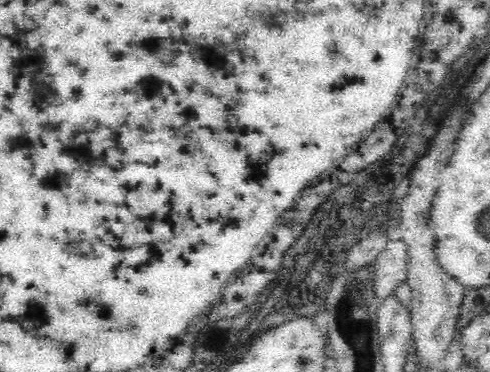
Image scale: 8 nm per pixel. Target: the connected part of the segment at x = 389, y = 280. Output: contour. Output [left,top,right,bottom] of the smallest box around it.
[375,237,409,300]

